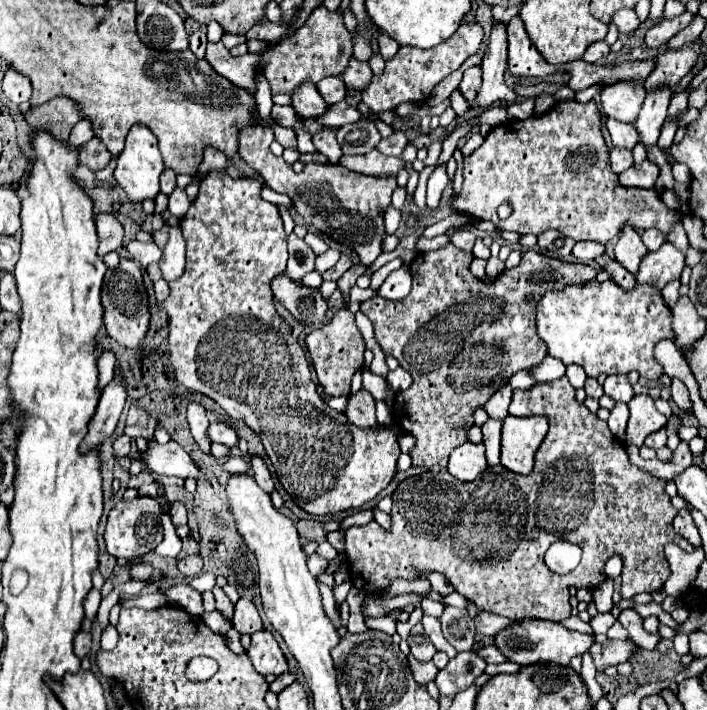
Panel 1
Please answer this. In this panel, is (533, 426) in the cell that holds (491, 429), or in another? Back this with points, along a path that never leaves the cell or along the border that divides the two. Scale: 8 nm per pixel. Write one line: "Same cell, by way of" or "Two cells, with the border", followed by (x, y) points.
Two cells, with the border (500, 463), (503, 421)

